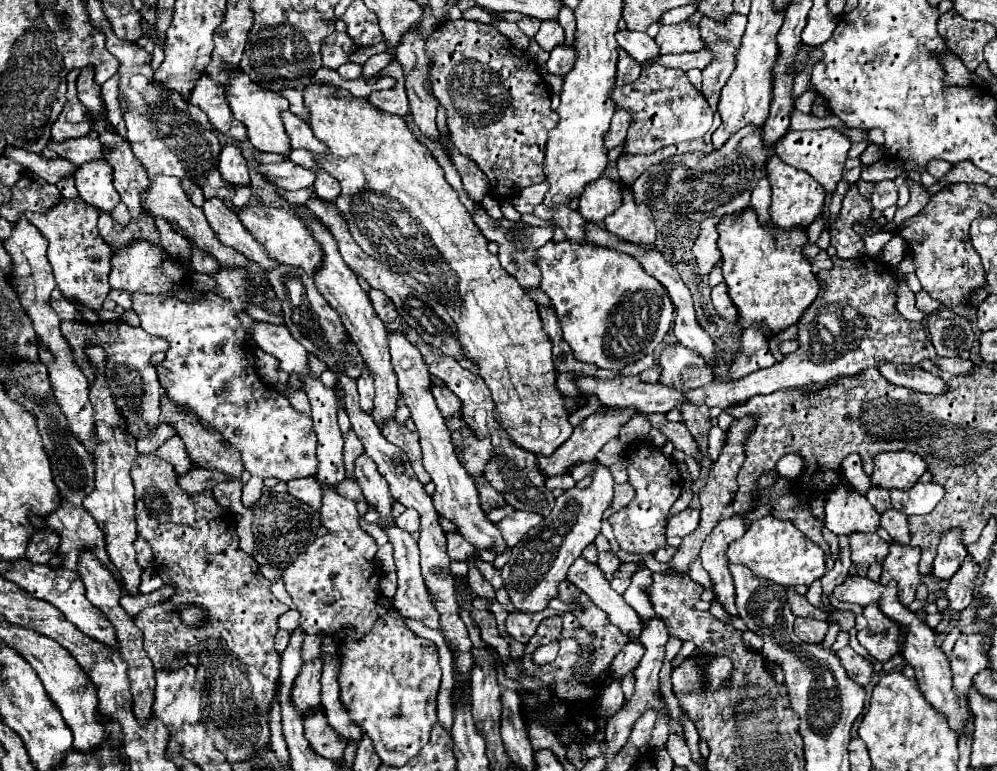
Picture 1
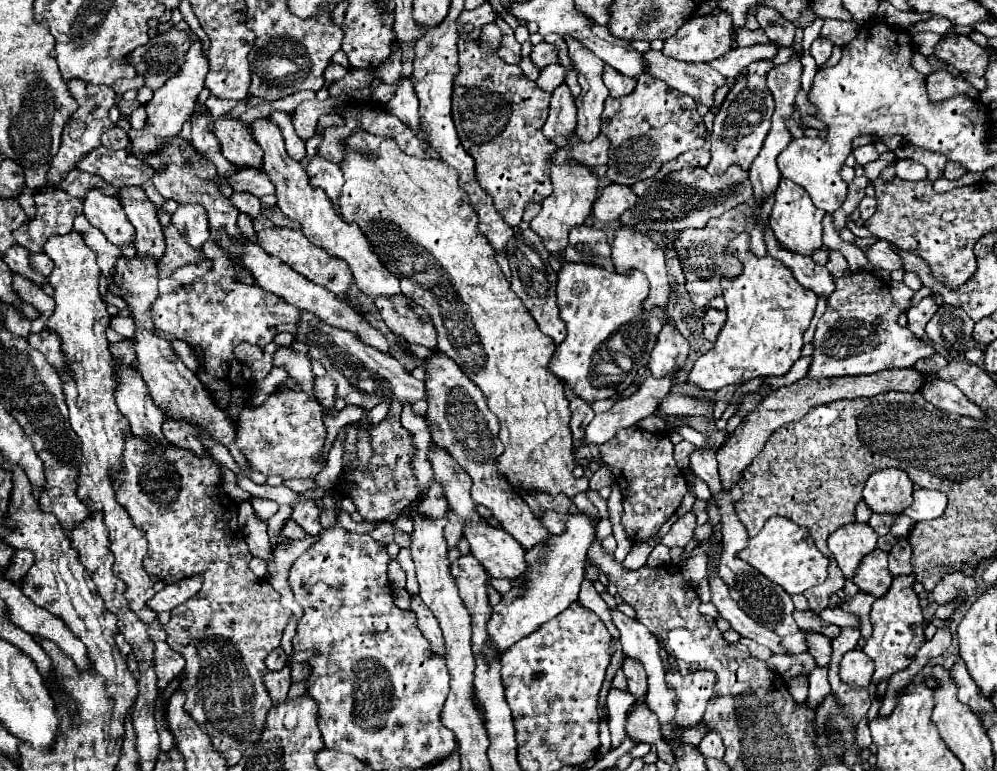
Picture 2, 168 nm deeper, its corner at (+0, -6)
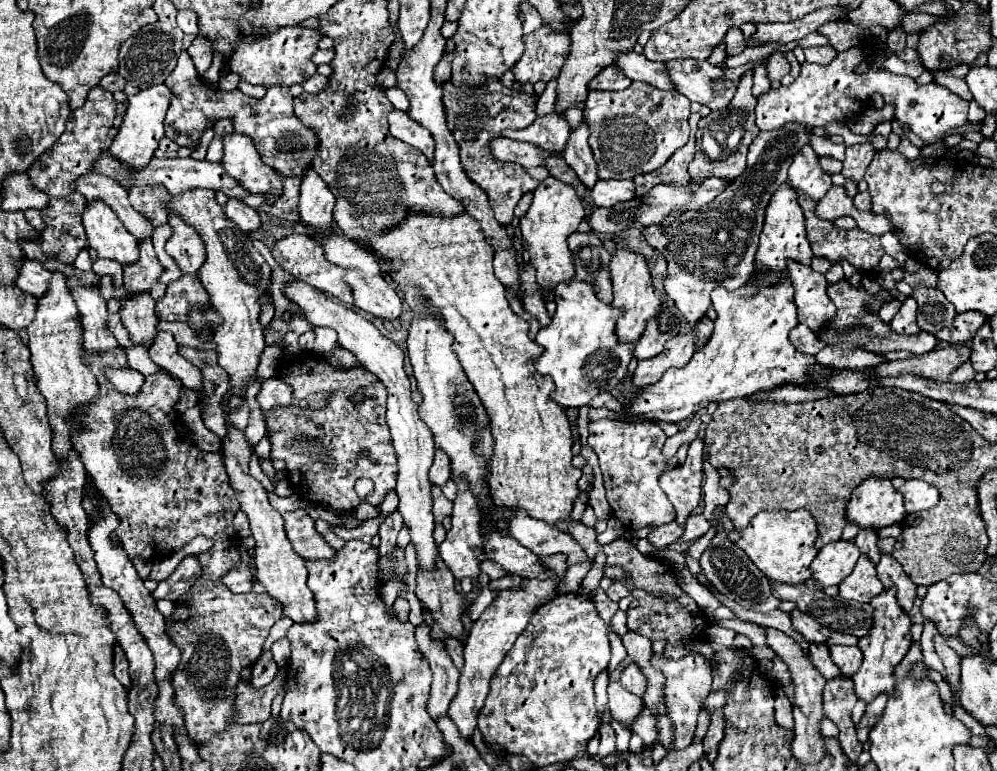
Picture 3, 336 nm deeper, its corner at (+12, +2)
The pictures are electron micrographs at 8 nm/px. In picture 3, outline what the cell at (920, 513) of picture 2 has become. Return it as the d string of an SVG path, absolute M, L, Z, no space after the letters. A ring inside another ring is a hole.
M919 479L905 481L905 485L899 489L899 493L905 497L905 511L907 513L931 509L939 501L939 491L933 485L919 481Z

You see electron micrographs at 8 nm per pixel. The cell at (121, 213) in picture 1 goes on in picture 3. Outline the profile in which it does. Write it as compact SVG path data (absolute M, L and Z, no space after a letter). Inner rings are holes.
M97 259L93 263L93 271L97 275L113 275L113 283L121 283L121 277L123 277L121 263L113 259Z

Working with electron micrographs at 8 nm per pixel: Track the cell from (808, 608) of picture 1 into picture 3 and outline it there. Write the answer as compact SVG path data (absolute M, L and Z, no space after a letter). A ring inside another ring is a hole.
M793 609L791 613L791 623L793 623L793 629L797 633L801 633L807 641L813 641L813 643L825 643L829 639L829 629L819 625L815 619L807 617L807 613L799 611L799 609Z

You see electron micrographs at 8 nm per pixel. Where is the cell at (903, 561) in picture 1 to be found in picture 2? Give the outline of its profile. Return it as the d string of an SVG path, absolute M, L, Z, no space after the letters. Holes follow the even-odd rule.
M903 575L903 577L895 577L891 589L887 591L887 595L883 599L877 599L873 603L871 609L871 623L873 623L872 636L867 639L863 651L873 659L875 663L875 673L873 673L873 683L881 683L885 679L889 679L893 673L909 667L909 663L915 659L915 653L911 653L913 649L919 649L921 643L913 641L913 631L909 627L909 623L905 621L905 613L901 609L921 609L919 607L919 597L913 591L913 581L915 575Z

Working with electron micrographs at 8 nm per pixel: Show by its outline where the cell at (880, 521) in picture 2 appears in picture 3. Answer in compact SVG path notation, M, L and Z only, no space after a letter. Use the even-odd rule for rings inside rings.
M859 529L857 537L855 537L855 545L861 549L863 555L867 555L873 563L879 561L879 547L877 547L877 533L863 533L863 529Z

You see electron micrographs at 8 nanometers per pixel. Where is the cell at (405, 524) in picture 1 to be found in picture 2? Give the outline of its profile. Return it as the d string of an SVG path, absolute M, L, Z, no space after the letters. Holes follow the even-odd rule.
M433 481L427 497L419 505L419 513L423 513L425 517L431 517L431 519L441 519L441 517L445 517L447 509L449 509L449 505L443 495L443 485L439 485L439 481Z

